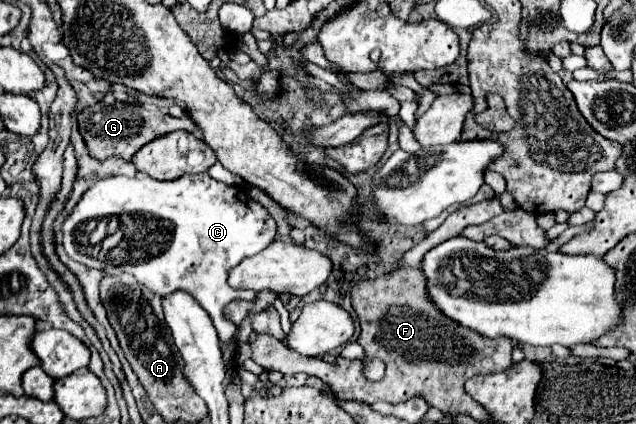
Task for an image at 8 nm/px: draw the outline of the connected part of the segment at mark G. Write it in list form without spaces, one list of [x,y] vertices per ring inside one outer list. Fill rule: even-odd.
[[[97,103],[97,105],[81,109],[77,119],[79,119],[79,131],[87,143],[87,149],[97,159],[107,159],[111,155],[131,159],[143,145],[147,145],[149,141],[155,141],[167,133],[173,133],[173,131],[187,131],[193,135],[199,133],[199,127],[193,123],[191,117],[175,119],[169,113],[161,113],[159,109],[145,109],[145,107],[129,105],[129,103],[125,103],[125,105]]]

